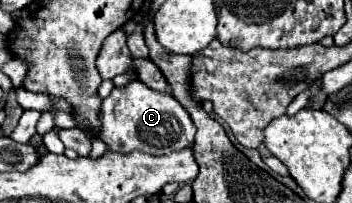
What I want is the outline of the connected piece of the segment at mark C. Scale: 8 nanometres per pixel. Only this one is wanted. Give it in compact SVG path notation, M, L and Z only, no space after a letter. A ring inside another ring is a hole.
M139 79L125 87L115 87L101 105L101 141L117 153L143 151L151 155L163 155L191 147L195 137L195 125L183 105L167 91L155 91L143 85Z

